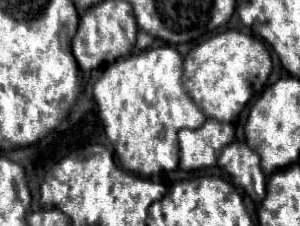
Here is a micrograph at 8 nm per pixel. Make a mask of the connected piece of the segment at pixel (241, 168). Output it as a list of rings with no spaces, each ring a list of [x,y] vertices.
[[[234,141],[226,145],[218,157],[218,165],[255,203],[264,199],[267,180],[260,167],[260,157],[246,143]]]

